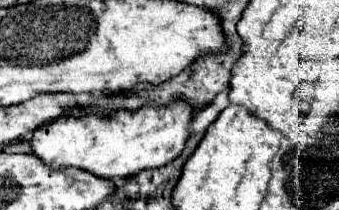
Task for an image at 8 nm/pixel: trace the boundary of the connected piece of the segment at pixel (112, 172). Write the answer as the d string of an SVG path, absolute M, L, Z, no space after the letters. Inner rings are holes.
M176 101L164 109L142 107L138 111L122 109L110 115L86 115L80 119L64 117L32 133L30 153L56 171L76 167L96 177L116 181L176 159L190 135L188 125L192 115L194 109L188 103Z

